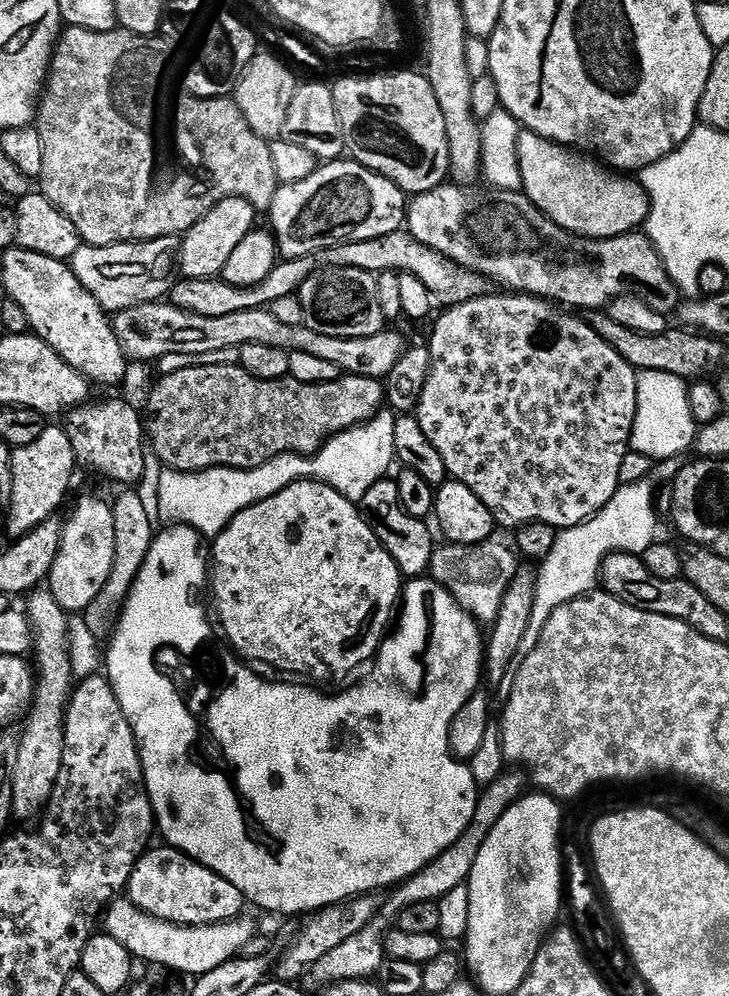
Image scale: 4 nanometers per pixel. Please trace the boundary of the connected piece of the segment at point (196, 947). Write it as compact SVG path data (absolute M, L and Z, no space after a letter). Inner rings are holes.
M117 898L108 905L103 917L107 935L118 938L122 946L137 961L145 960L148 964L157 964L160 968L169 968L172 972L181 972L184 976L195 978L218 970L228 960L235 959L246 942L254 934L254 928L244 918L230 920L226 924L210 924L202 928L186 928L181 924L170 924L147 916L135 908L131 900Z

